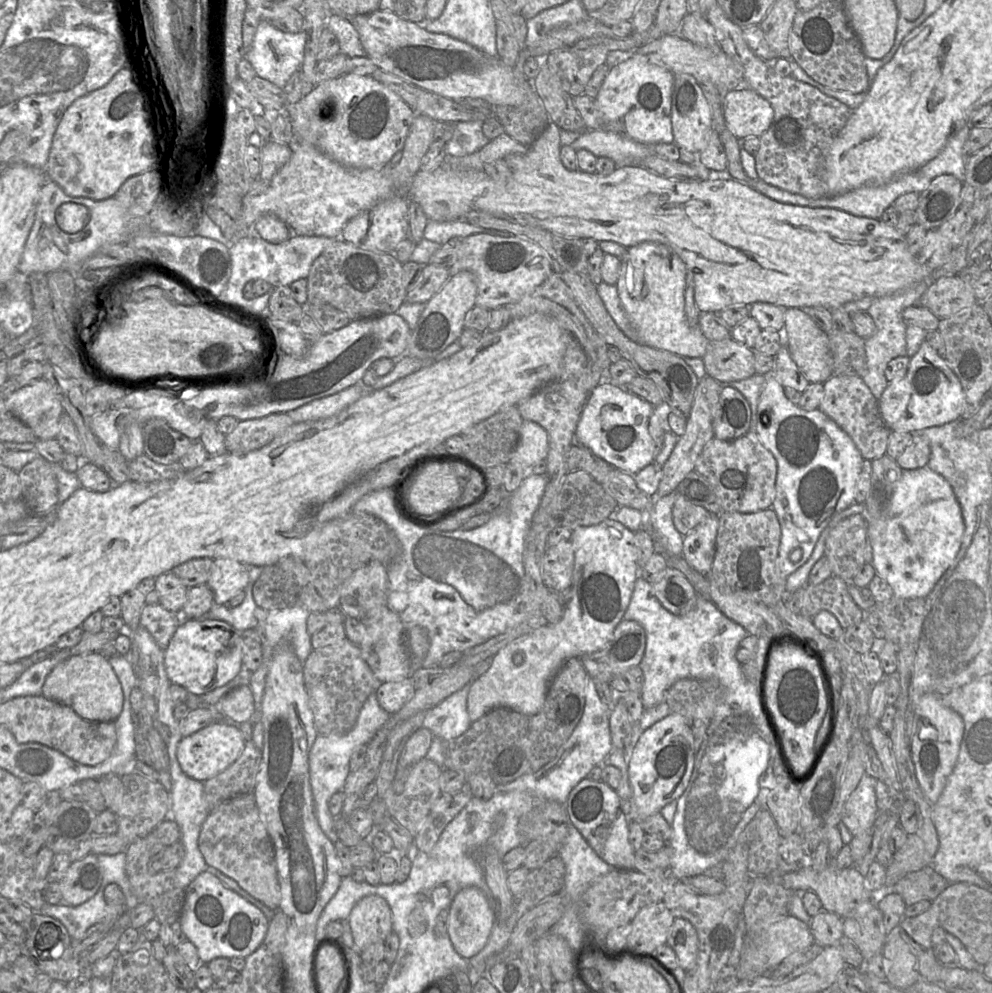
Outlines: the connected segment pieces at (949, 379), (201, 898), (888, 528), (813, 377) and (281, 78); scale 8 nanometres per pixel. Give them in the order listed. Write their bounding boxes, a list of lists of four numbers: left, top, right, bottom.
[[878,343,966,432],[179,871,270,963],[865,467,964,599],[784,308,833,383],[244,20,307,88]]

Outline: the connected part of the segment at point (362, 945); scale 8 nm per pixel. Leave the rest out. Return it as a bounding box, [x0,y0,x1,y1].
[347,895,393,953]

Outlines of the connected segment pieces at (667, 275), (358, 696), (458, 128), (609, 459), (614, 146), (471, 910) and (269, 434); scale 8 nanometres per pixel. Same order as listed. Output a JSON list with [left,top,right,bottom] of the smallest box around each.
[[615,242,709,358],[303,638,382,735],[444,120,490,158],[575,381,671,475],[572,129,654,167],[447,887,495,960],[225,413,295,454]]

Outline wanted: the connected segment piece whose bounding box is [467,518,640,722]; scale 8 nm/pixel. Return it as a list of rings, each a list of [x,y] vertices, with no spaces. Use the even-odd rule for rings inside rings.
[[[607,518],[596,525],[577,527],[573,530],[571,542],[575,552],[571,583],[573,594],[564,608],[562,618],[555,624],[541,626],[508,643],[492,657],[489,669],[473,683],[468,693],[467,711],[471,722],[500,707],[525,715],[537,714],[545,703],[552,678],[563,664],[570,658],[603,650],[611,640],[616,626],[623,620],[640,574],[634,532],[620,522]]]

